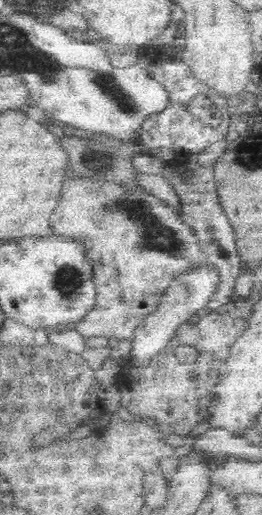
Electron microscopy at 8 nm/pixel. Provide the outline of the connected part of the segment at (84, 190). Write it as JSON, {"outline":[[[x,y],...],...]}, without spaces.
{"outline":[[[67,176],[61,188],[59,206],[51,216],[51,226],[57,234],[81,242],[82,250],[85,250],[87,258],[93,264],[93,282],[97,290],[94,305],[77,321],[77,330],[85,336],[85,340],[87,336],[131,339],[145,315],[157,308],[161,293],[170,280],[181,271],[206,262],[203,251],[197,246],[194,232],[178,217],[176,209],[161,197],[148,193],[141,185],[99,180],[88,176]]]}

